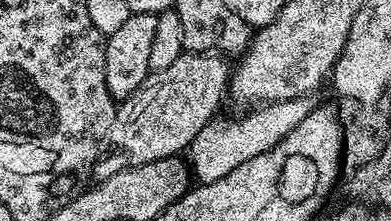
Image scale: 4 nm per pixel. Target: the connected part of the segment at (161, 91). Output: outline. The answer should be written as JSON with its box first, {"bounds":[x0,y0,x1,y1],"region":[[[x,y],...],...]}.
{"bounds":[90,52,230,178],"region":[[[184,52],[168,68],[151,71],[145,82],[117,105],[114,124],[110,124],[102,153],[90,171],[91,177],[109,178],[131,166],[183,155],[198,132],[213,121],[212,113],[229,93],[230,66],[224,62],[227,61],[215,52]]]}

